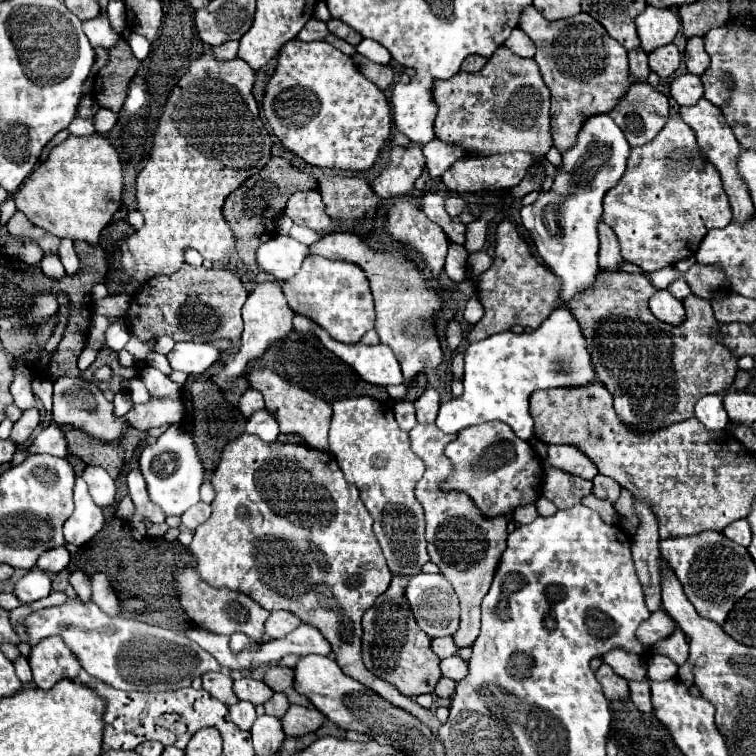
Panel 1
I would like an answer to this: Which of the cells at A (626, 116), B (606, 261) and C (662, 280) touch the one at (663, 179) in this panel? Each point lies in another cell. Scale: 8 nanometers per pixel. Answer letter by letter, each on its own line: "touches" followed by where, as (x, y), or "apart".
A: touches (654, 138)
B: touches (615, 234)
C: touches (661, 269)

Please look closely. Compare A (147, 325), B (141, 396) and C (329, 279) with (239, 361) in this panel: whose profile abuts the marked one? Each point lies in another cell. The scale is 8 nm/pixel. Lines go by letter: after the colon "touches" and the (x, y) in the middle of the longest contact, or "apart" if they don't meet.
A: touches (242, 318)
B: apart
C: touches (286, 298)

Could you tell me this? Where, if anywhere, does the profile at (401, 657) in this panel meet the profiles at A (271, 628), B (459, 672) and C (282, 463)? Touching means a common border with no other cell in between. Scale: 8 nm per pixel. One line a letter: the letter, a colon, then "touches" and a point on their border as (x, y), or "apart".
A: apart
B: touches (440, 668)
C: touches (361, 647)

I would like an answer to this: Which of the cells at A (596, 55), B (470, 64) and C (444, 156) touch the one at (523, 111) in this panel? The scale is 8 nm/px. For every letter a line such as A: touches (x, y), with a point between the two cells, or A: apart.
A: touches (549, 98)
B: touches (475, 71)
C: touches (456, 144)

